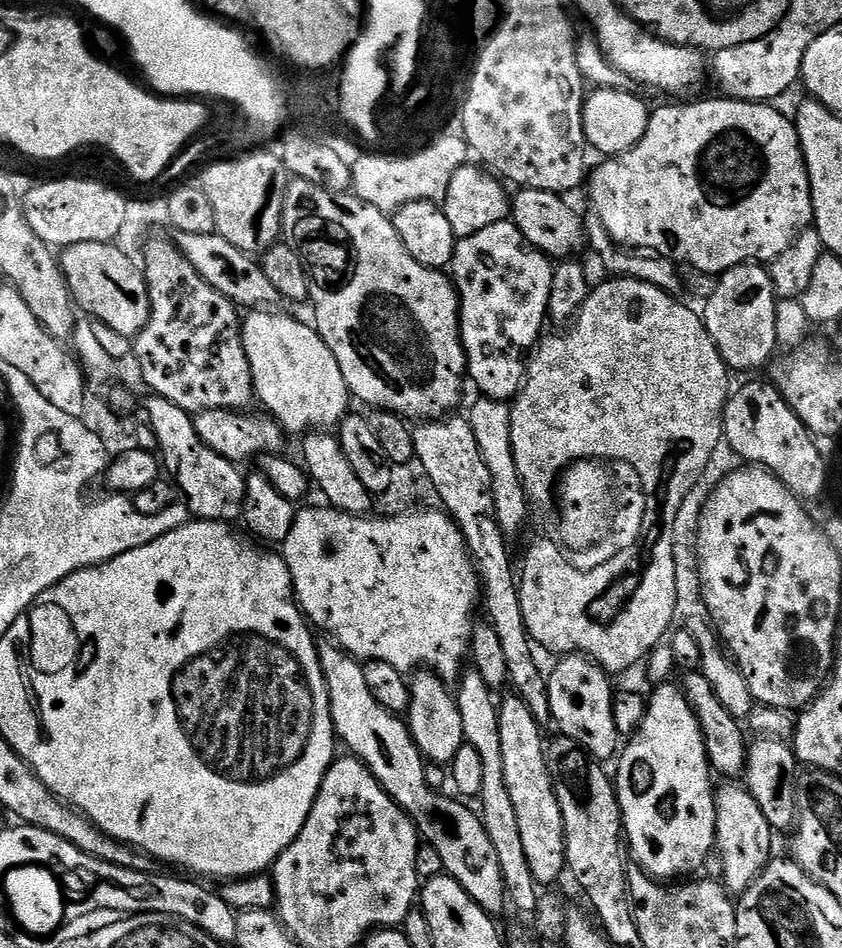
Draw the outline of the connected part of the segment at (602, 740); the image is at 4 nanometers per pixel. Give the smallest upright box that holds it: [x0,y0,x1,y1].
[547,654,622,762]

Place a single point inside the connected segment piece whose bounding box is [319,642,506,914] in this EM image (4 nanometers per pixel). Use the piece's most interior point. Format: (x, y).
(378, 737)

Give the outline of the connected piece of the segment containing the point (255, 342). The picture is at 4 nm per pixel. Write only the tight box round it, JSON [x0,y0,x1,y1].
[241,310,350,434]

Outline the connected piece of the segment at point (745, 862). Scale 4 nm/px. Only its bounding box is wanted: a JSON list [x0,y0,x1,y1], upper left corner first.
[715,782,774,894]

